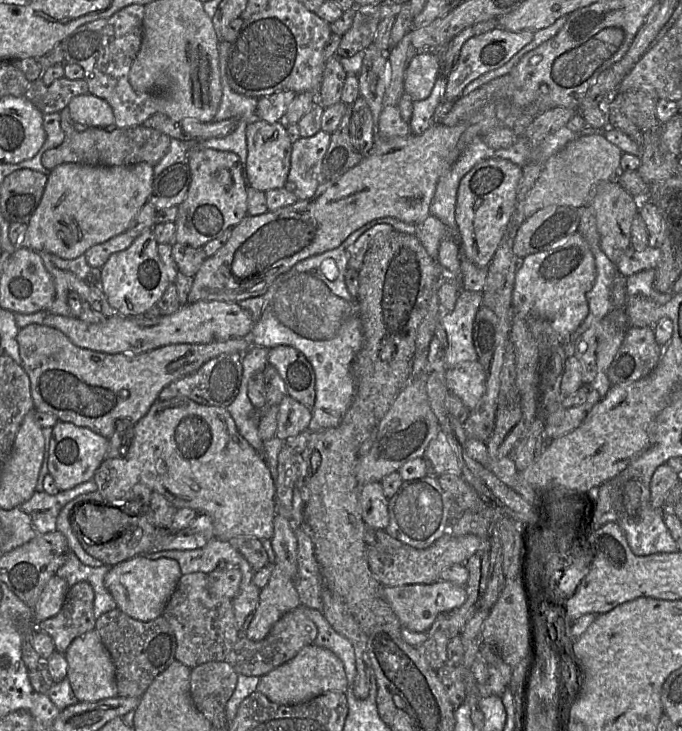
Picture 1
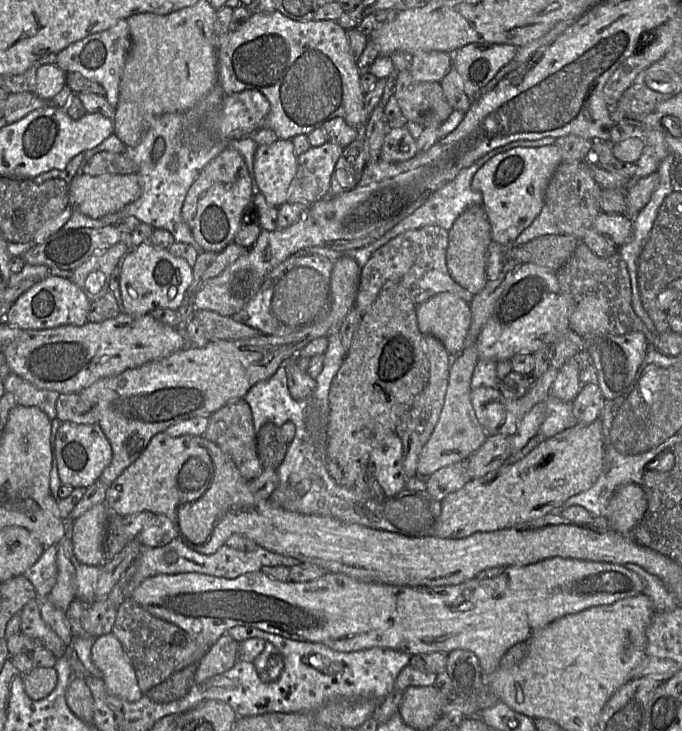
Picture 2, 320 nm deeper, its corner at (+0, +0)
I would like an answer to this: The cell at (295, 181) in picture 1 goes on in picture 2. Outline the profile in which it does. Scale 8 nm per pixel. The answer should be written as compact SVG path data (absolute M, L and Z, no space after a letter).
M327 141L300 154L286 202L311 205L328 196L331 178L343 149L340 145Z

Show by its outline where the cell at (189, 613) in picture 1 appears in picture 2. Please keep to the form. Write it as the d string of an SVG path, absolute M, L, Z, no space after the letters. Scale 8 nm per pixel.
M222 635L198 662L195 683L230 670L237 662L239 644L229 635Z

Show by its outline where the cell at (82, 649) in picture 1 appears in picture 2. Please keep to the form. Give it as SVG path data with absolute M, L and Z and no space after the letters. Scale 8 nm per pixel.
M112 632L95 639L91 658L101 671L101 678L110 695L129 702L138 701L143 696L133 665Z

